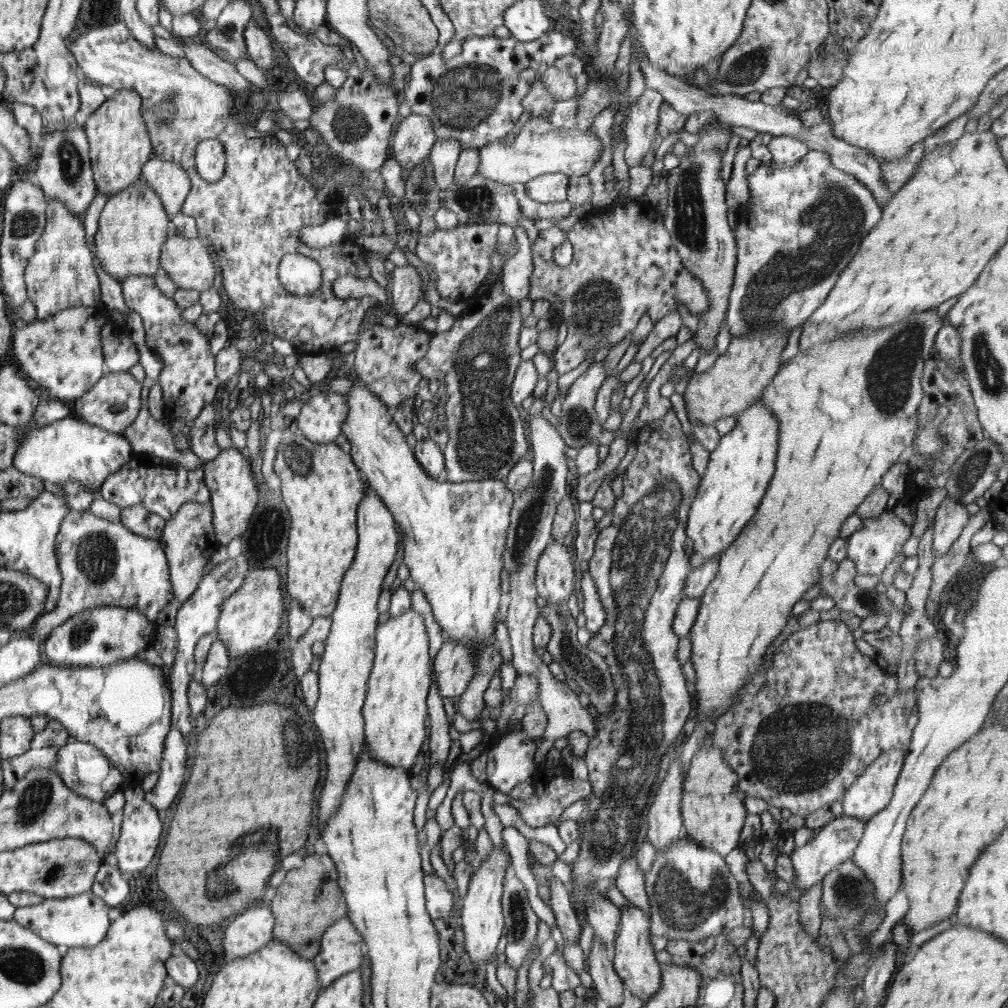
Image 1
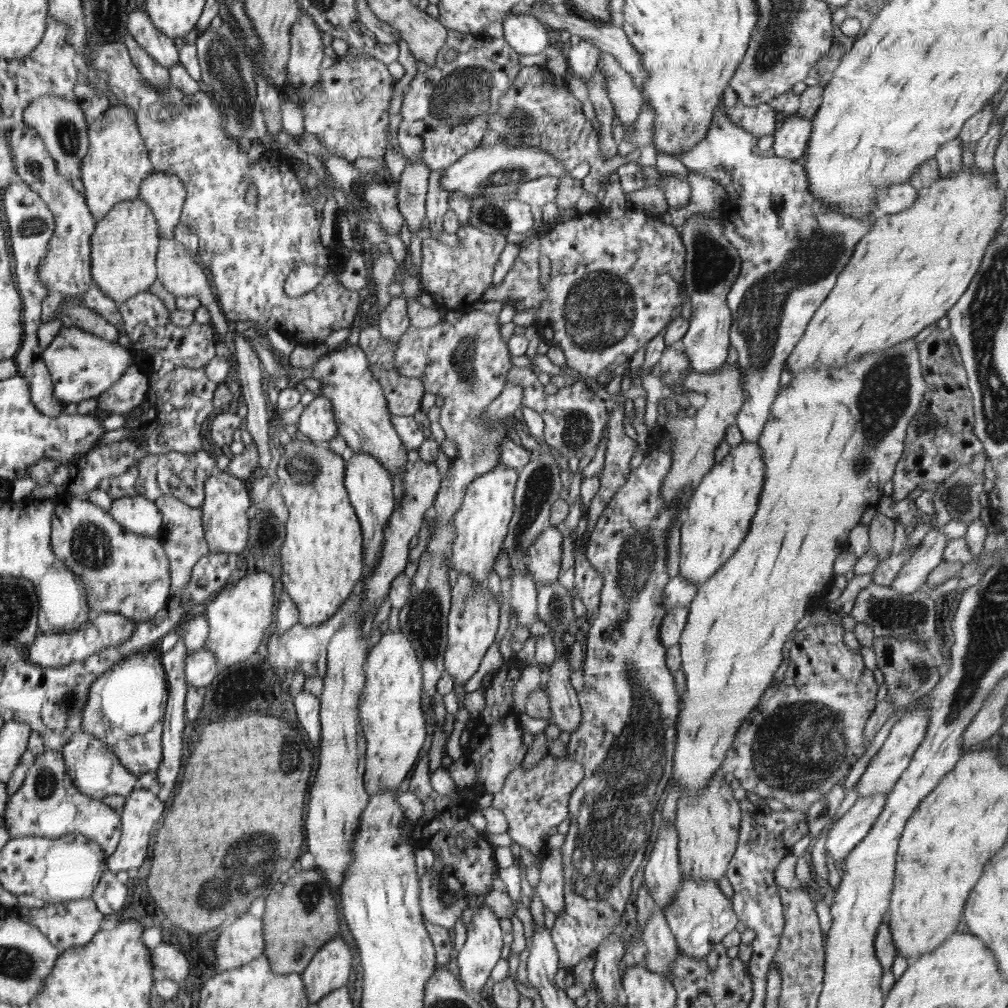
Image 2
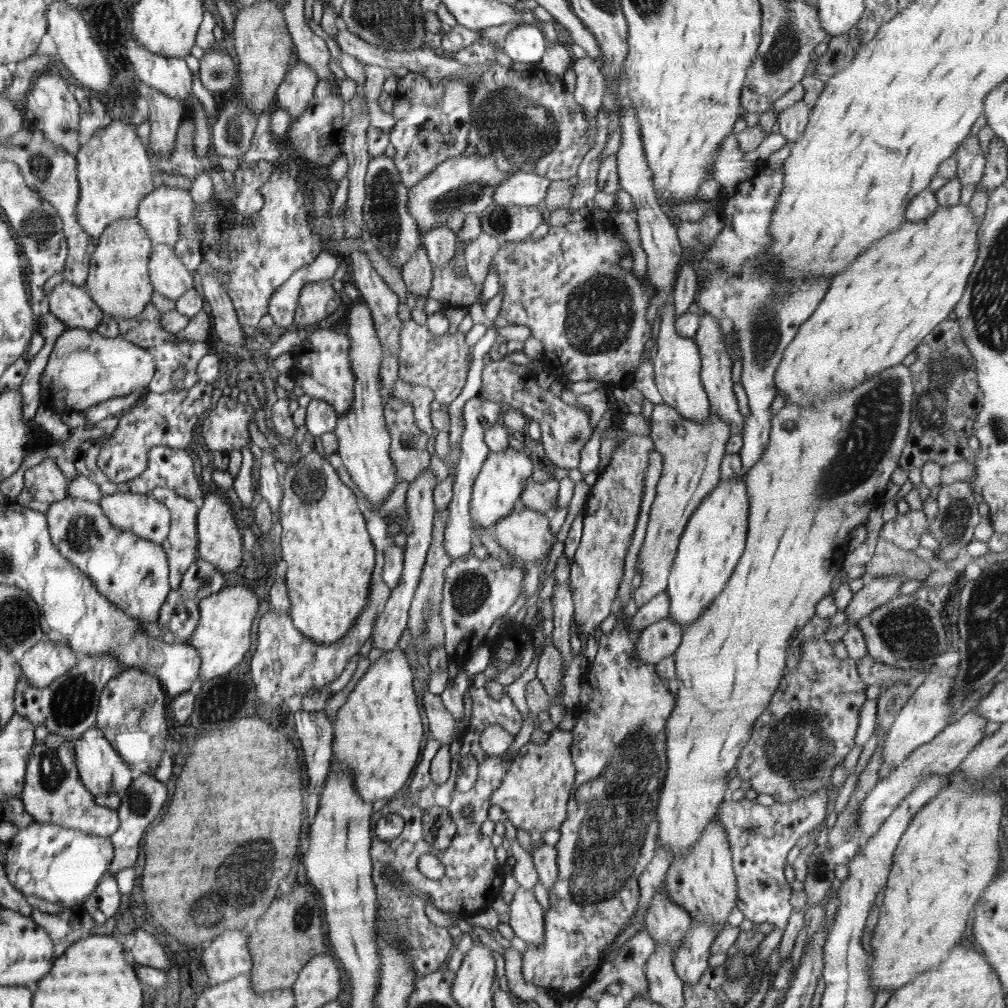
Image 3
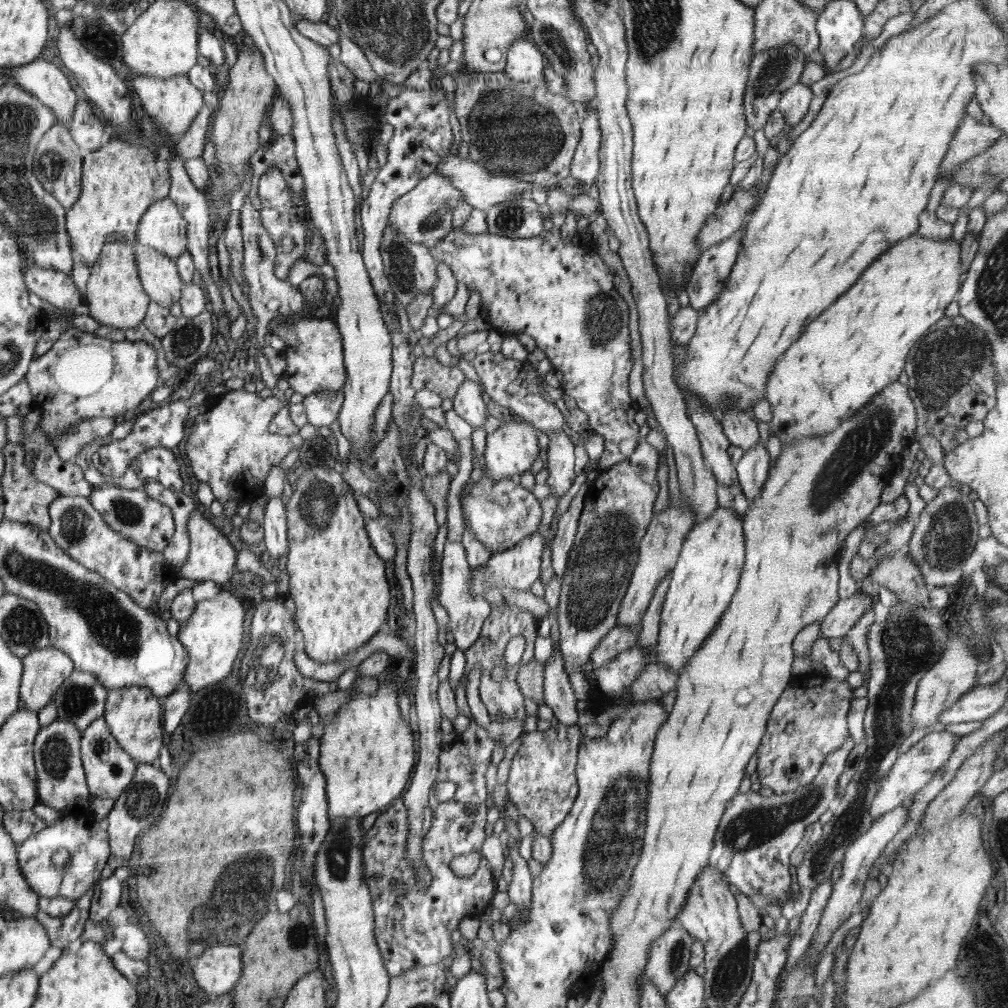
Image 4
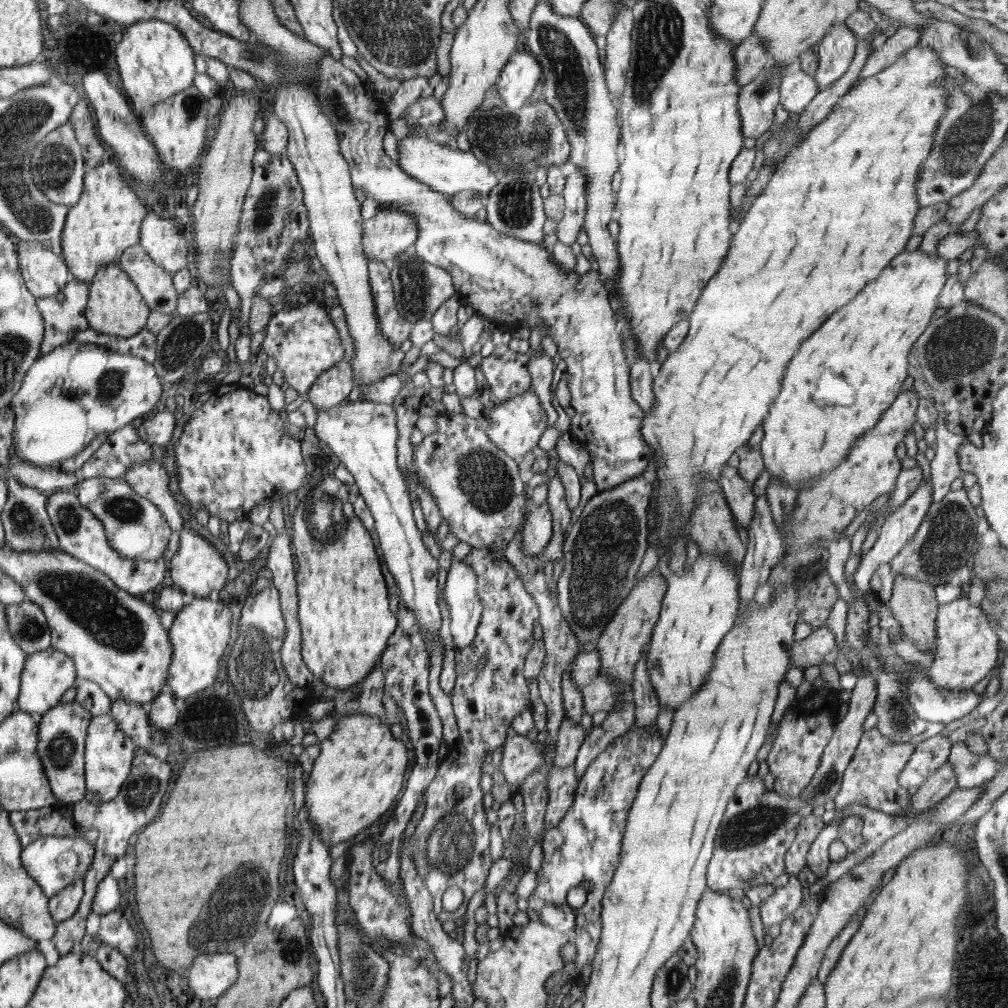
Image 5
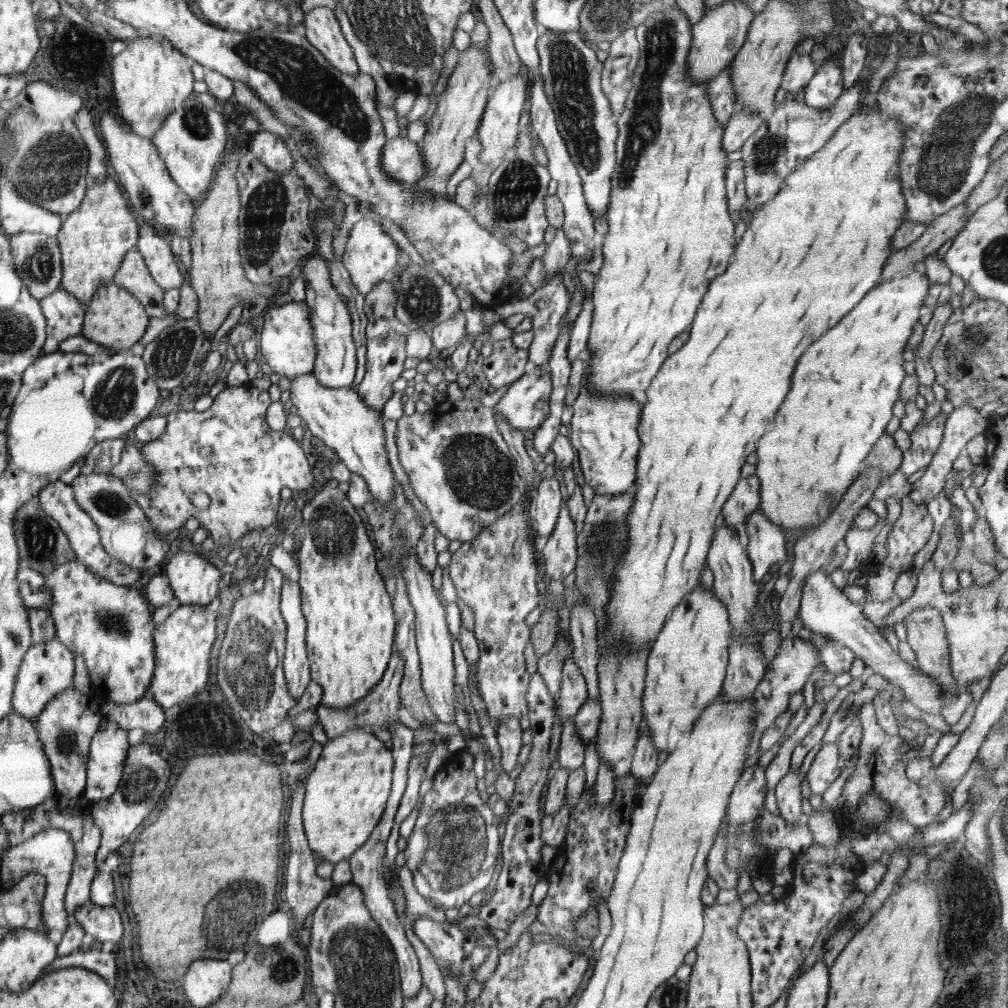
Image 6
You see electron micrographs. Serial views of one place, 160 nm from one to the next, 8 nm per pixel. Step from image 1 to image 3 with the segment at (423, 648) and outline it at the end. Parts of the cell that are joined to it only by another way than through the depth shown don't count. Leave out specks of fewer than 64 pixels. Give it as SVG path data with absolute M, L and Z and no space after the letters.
M402 648L383 652L367 669L363 677L350 692L344 705L340 706L333 722L333 758L330 769L339 771L348 769L353 776L353 787L365 800L371 803L377 800L392 799L400 794L404 784L408 782L414 766L420 758L422 746L422 718L416 705L414 693L414 674L410 669L408 658Z

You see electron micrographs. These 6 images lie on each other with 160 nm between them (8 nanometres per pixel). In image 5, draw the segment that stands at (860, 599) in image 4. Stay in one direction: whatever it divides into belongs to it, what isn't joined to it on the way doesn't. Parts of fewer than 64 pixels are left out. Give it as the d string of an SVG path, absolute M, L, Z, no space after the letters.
M826 625L814 628L808 638L792 644L791 663L800 665L804 670L808 666L820 665L826 654L837 646L834 632Z

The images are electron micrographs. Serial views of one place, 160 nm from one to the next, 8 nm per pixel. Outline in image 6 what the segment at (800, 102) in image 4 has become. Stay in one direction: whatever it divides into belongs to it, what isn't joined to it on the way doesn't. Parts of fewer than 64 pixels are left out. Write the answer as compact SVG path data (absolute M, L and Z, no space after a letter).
M806 37L798 44L786 65L781 87L788 92L789 98L801 98L805 86L815 75L814 63L810 59L810 52L816 40Z

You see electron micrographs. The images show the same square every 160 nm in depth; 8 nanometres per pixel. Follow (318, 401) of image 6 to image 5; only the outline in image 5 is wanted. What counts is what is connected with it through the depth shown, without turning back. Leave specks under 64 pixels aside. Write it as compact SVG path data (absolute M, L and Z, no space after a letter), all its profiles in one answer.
M349 398L328 411L317 411L317 421L314 432L320 441L326 443L328 448L336 454L337 458L353 474L356 484L359 486L359 494L375 521L375 529L378 533L380 550L386 560L388 570L397 581L401 604L408 610L415 612L415 617L421 628L424 642L434 635L439 635L442 619L438 607L438 561L430 555L422 541L422 535L413 516L411 498L405 485L405 478L397 465L397 415L390 404L375 404L374 402L358 400L350 402Z

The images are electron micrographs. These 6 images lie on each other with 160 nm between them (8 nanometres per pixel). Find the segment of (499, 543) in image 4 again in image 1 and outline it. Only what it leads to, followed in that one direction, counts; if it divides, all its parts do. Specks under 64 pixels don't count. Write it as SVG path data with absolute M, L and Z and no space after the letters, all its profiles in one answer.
M553 539L540 555L535 572L535 585L541 598L552 604L568 603L575 588L574 566L568 547Z

